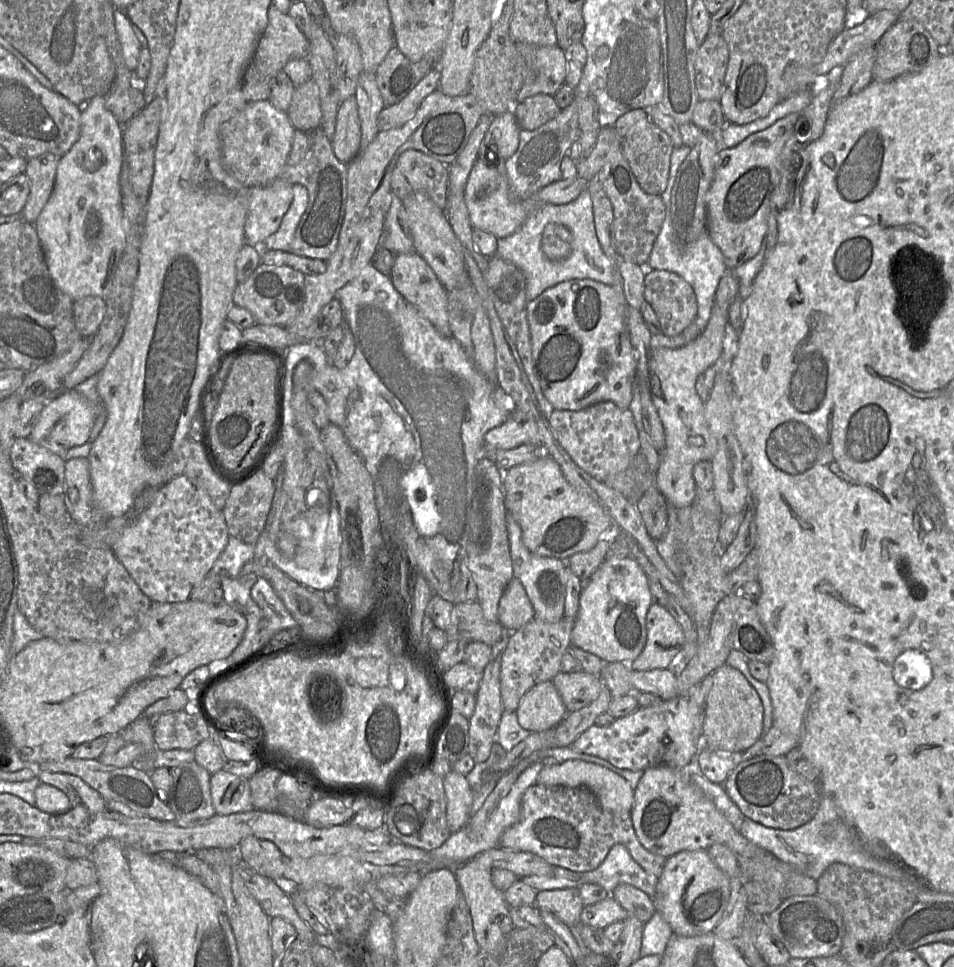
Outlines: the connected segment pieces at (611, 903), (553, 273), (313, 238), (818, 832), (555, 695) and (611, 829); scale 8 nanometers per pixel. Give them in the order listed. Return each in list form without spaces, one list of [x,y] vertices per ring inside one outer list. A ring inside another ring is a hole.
[[[612,895],[592,904],[584,906],[580,915],[580,925],[604,929],[613,922],[624,921],[628,912]]]
[[[588,189],[582,191],[570,203],[544,204],[538,207],[517,232],[497,240],[496,254],[523,272],[526,279],[527,302],[538,297],[546,289],[572,279],[591,279],[606,285],[612,285],[614,281],[615,266],[603,252],[597,238]],[[549,223],[562,224],[571,233],[571,253],[563,260],[550,260],[541,249],[542,234]]]
[[[321,128],[294,133],[292,149],[277,179],[302,184],[308,191],[308,205],[296,228],[289,252],[327,261],[338,246],[346,211],[348,165],[335,156],[331,139]]]
[[[826,794],[822,795],[821,803],[815,816],[802,826],[790,830],[775,829],[766,827],[758,822],[753,821],[752,819],[749,819],[748,817],[745,817],[742,822],[740,834],[747,838],[749,841],[755,843],[757,846],[768,850],[778,859],[791,864],[802,874],[815,879],[816,881],[830,864],[834,862],[840,862],[856,868],[873,871],[883,876],[895,879],[909,880],[917,887],[918,891],[920,888],[920,885],[915,878],[903,872],[902,870],[895,868],[902,866],[895,865],[893,864],[895,862],[889,860],[879,859],[878,861],[874,861],[870,859],[873,855],[863,851],[856,833],[840,820],[839,809],[834,805],[831,796]]]
[[[552,681],[536,684],[522,697],[516,710],[520,726],[531,732],[551,729],[568,711]]]
[[[529,787],[522,798],[518,821],[500,837],[499,847],[531,852],[553,866],[576,872],[596,869],[615,844],[624,845],[632,858],[649,874],[661,876],[667,858],[648,851],[638,840],[631,813],[612,813],[602,808],[586,787]]]

